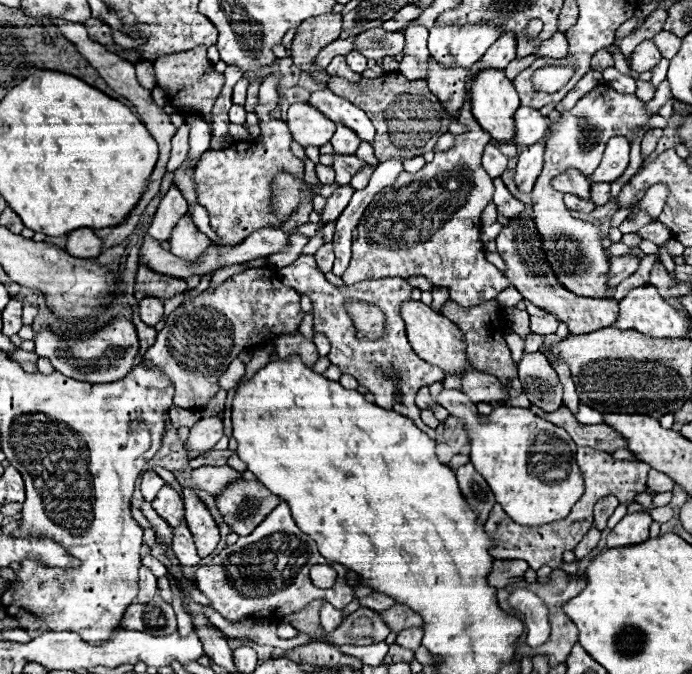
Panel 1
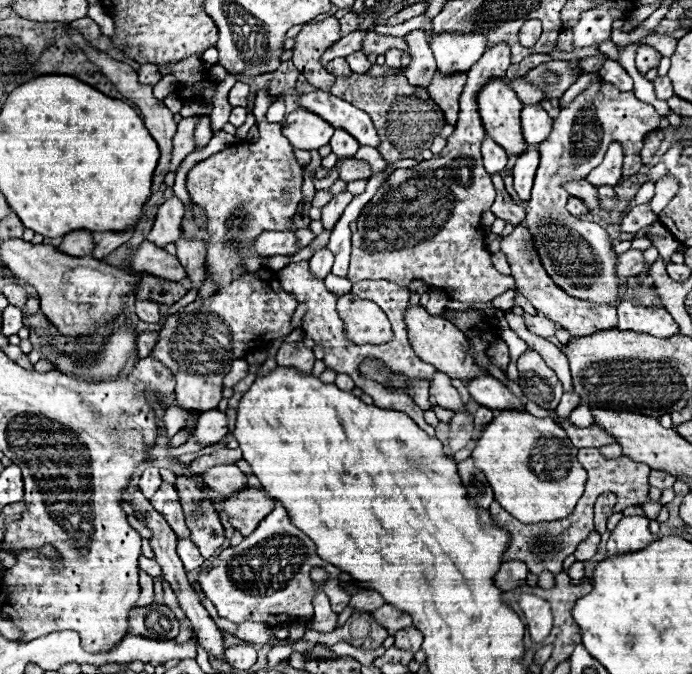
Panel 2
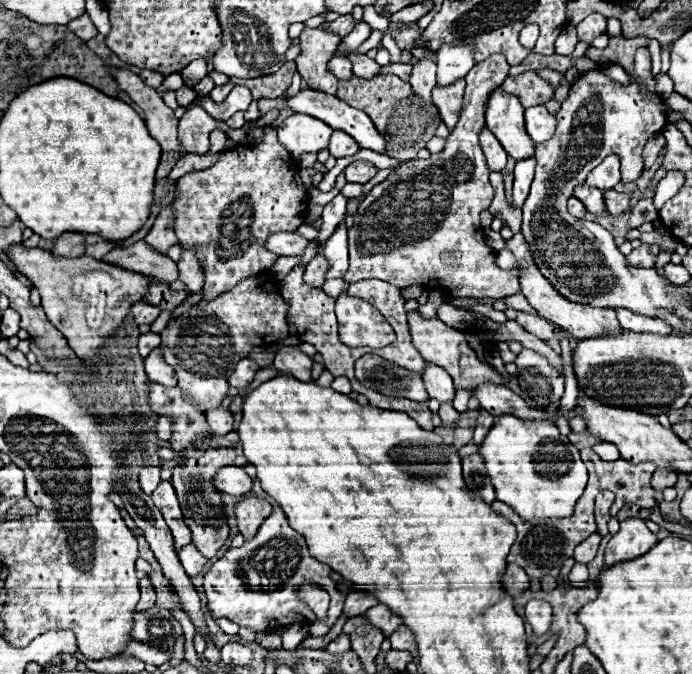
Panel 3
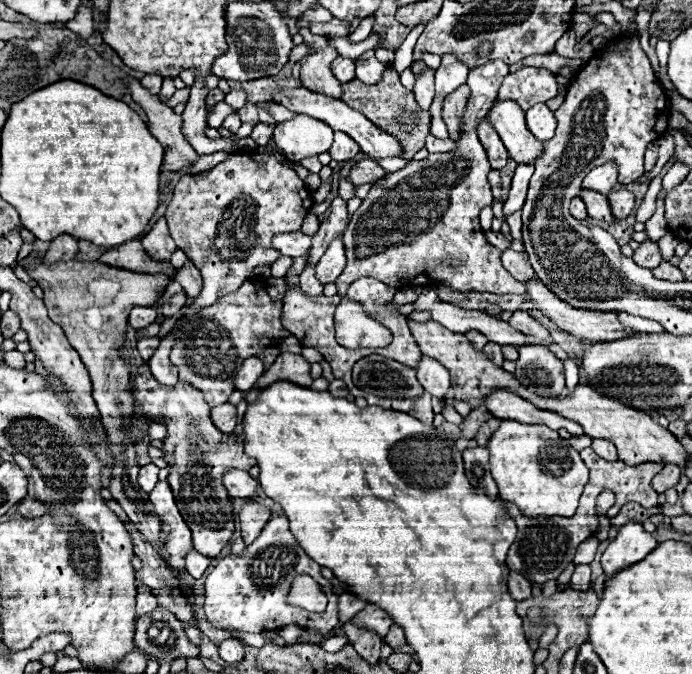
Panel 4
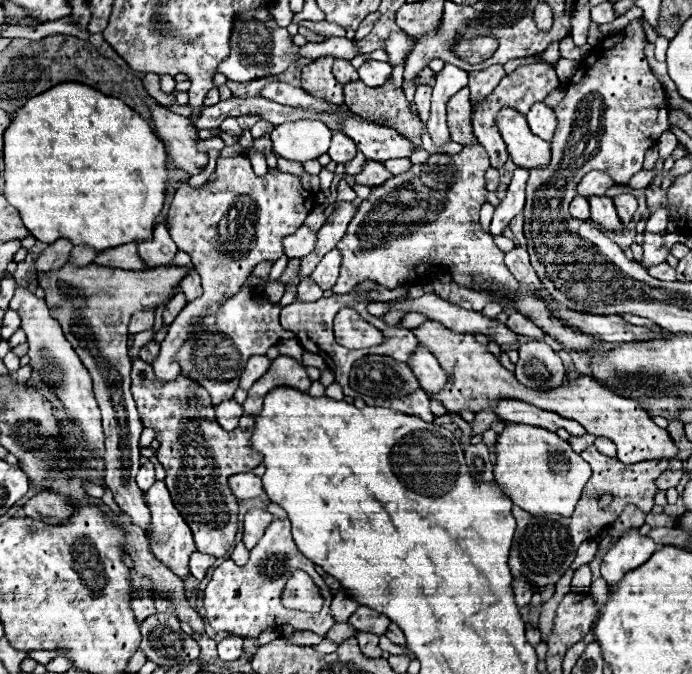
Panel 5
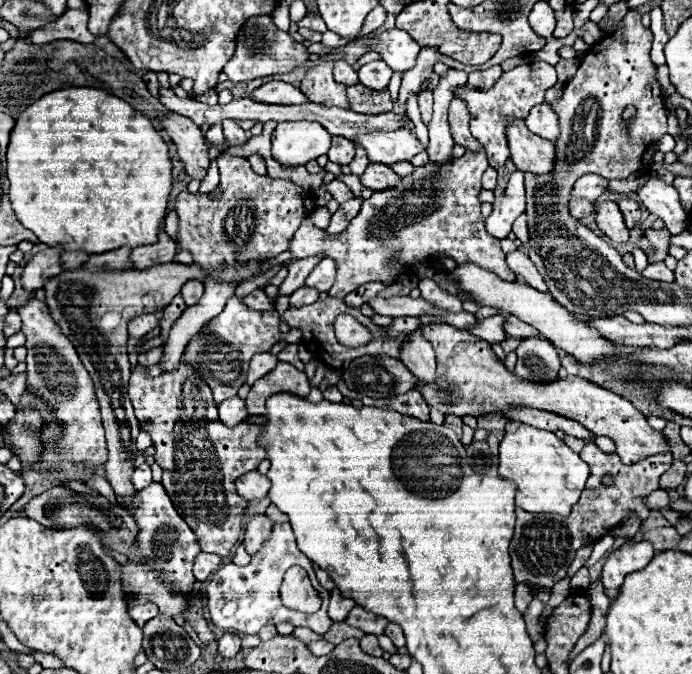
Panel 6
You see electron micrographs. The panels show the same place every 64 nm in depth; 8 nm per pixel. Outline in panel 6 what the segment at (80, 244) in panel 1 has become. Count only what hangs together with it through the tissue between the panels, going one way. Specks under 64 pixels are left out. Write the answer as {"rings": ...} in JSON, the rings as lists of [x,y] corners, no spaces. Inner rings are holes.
{"rings":[[[54,246],[54,248],[46,248],[46,250],[38,252],[24,268],[24,274],[22,274],[24,290],[28,290],[28,292],[38,290],[38,288],[42,288],[46,278],[60,274],[62,272],[62,262],[60,262],[62,252],[64,252],[62,246]]]}

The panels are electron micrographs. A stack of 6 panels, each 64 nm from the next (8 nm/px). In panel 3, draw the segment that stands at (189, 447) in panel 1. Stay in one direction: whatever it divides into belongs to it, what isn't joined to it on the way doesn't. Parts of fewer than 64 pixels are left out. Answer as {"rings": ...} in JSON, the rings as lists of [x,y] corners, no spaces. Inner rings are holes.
{"rings":[[[224,408],[208,410],[206,424],[210,428],[210,438],[226,436],[228,432],[232,432],[232,414],[230,414],[230,410],[224,410]]]}

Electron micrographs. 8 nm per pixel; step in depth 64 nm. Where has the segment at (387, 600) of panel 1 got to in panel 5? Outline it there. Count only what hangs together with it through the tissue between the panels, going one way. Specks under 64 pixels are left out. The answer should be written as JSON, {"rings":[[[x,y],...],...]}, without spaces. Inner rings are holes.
{"rings":[[[336,594],[334,602],[332,602],[332,616],[336,618],[336,622],[348,622],[350,614],[354,614],[354,610],[358,610],[358,602],[348,598],[346,594]]]}

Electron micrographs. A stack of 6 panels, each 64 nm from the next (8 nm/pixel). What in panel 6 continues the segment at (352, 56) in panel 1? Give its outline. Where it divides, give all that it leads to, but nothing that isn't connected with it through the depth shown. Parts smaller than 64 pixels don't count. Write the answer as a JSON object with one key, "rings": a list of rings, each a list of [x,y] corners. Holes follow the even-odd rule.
{"rings":[[[374,60],[374,62],[364,64],[358,70],[358,76],[364,86],[370,86],[370,90],[384,90],[388,88],[388,82],[392,78],[392,70],[390,66],[386,66],[386,62]]]}

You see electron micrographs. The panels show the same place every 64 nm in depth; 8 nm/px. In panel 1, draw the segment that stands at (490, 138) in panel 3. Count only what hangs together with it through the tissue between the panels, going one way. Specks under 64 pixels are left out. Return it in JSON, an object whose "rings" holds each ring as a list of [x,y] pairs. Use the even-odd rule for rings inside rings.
{"rings":[[[488,144],[484,150],[484,156],[482,156],[482,164],[484,164],[484,170],[492,178],[500,178],[508,166],[508,158],[494,144]]]}

